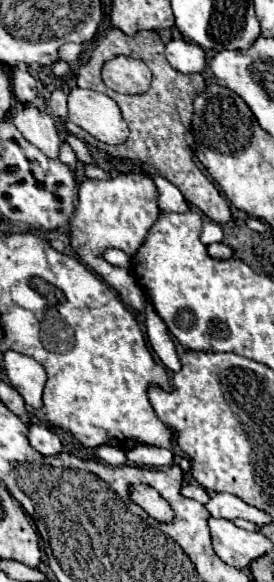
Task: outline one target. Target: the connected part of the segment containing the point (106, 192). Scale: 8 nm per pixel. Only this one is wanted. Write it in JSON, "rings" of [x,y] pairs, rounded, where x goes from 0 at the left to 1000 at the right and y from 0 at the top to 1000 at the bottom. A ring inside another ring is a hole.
{"rings":[[[445,296],[401,309],[307,309],[292,316],[292,347],[270,375],[255,381],[255,423],[270,436],[321,454],[372,481],[387,481],[445,512],[453,522],[526,533],[526,505],[504,481],[482,474],[474,464],[423,460],[380,447],[380,433],[394,426],[453,430],[467,440],[489,440],[526,419],[526,409],[547,388],[584,375],[577,357],[577,323],[555,306],[526,296]],[[372,316],[372,326],[365,326]]]}

